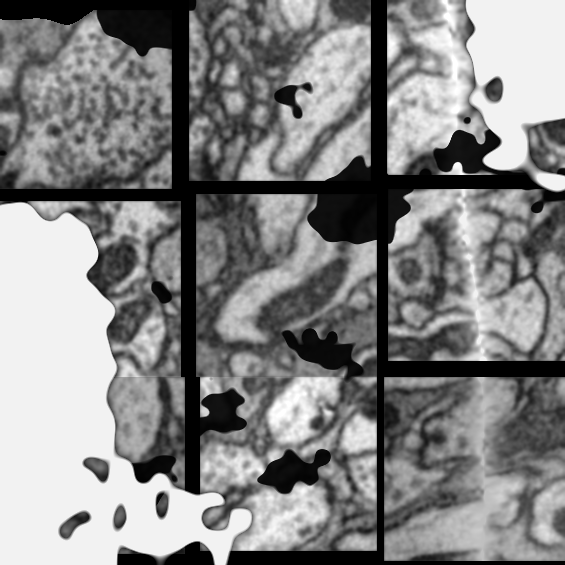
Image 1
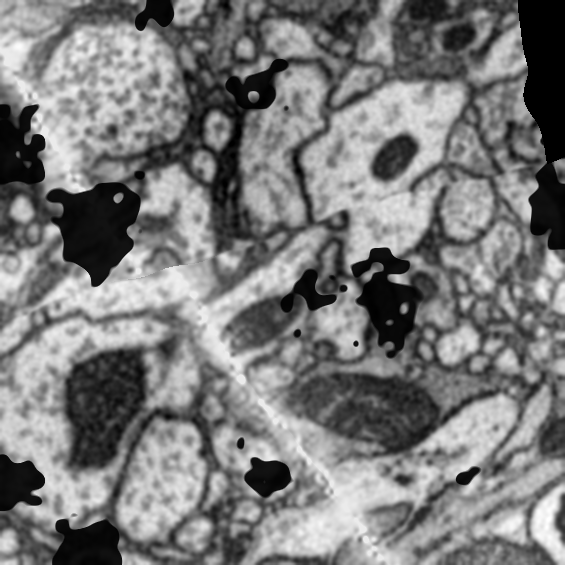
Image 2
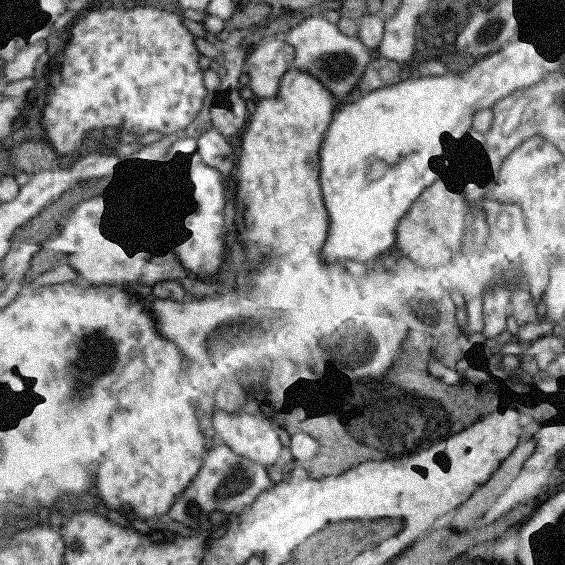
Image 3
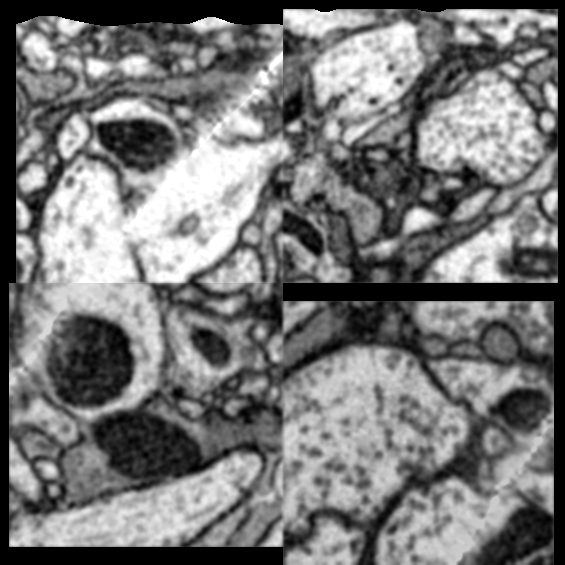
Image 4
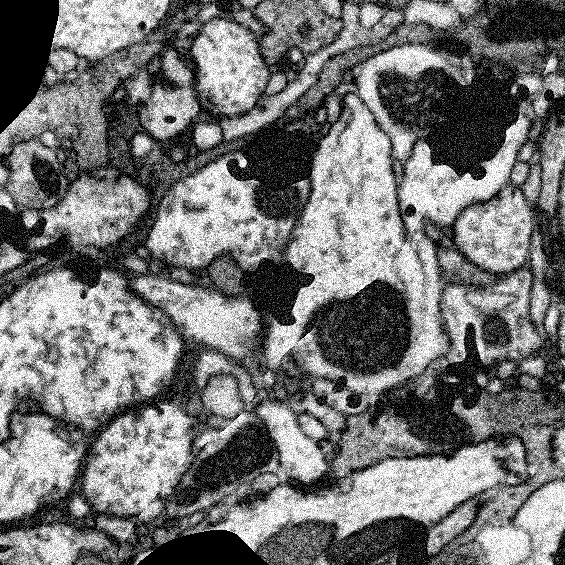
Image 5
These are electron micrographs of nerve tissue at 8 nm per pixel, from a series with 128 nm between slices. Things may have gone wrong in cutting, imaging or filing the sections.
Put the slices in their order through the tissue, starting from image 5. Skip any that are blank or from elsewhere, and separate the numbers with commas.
5, 4, 3, 2, 1

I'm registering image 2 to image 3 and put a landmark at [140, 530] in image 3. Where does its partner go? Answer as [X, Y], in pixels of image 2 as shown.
[158, 564]

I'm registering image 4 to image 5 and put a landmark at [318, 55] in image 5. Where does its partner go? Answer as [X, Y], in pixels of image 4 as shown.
[43, 123]

